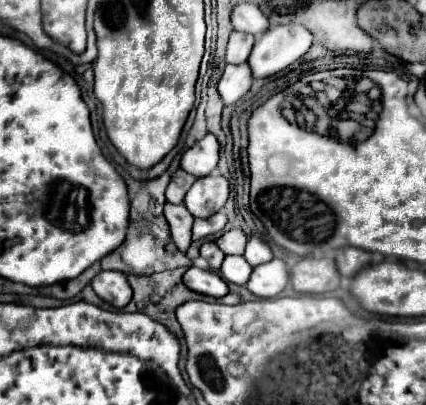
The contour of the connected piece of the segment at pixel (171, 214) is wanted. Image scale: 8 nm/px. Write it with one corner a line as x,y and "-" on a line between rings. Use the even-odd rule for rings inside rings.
166,204
164,214
166,214
166,220
170,224
172,240
178,244
178,248
182,252
186,252
188,246
192,244
192,220
194,220
194,216
182,204
180,206
178,204
-
186,238
188,238
188,246
186,246

